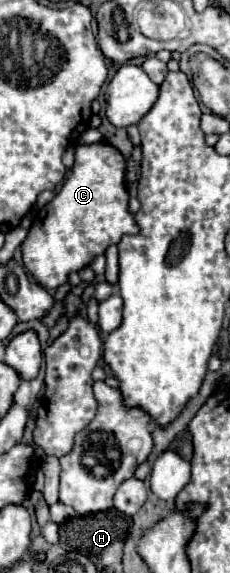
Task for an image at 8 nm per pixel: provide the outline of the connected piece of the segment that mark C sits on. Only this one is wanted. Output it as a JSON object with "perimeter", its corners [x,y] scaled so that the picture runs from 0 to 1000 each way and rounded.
{"perimeter":[[[465,248],[335,255],[300,311],[213,353],[213,366],[152,377],[117,415],[91,422],[100,461],[170,499],[222,506],[283,496],[309,475],[343,475],[413,447],[457,443],[457,436],[483,426],[509,426],[535,408],[604,405],[578,373],[552,370],[561,339],[543,297],[552,283],[500,255]]]}

